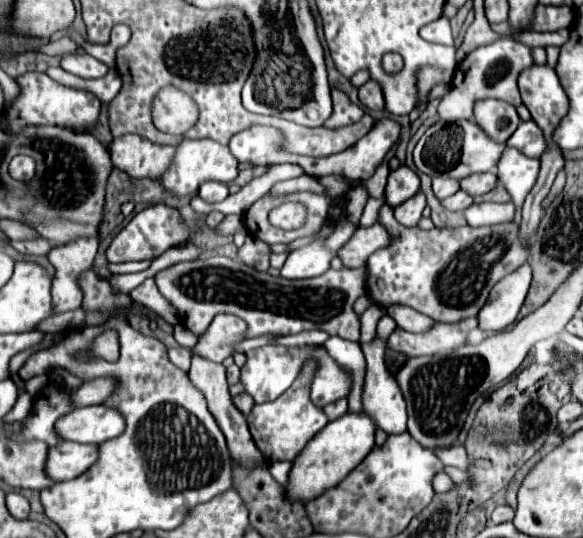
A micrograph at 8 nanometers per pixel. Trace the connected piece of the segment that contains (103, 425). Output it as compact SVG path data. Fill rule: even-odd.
M79 407L67 417L61 417L55 427L63 441L101 445L109 439L123 435L125 417L115 407Z

